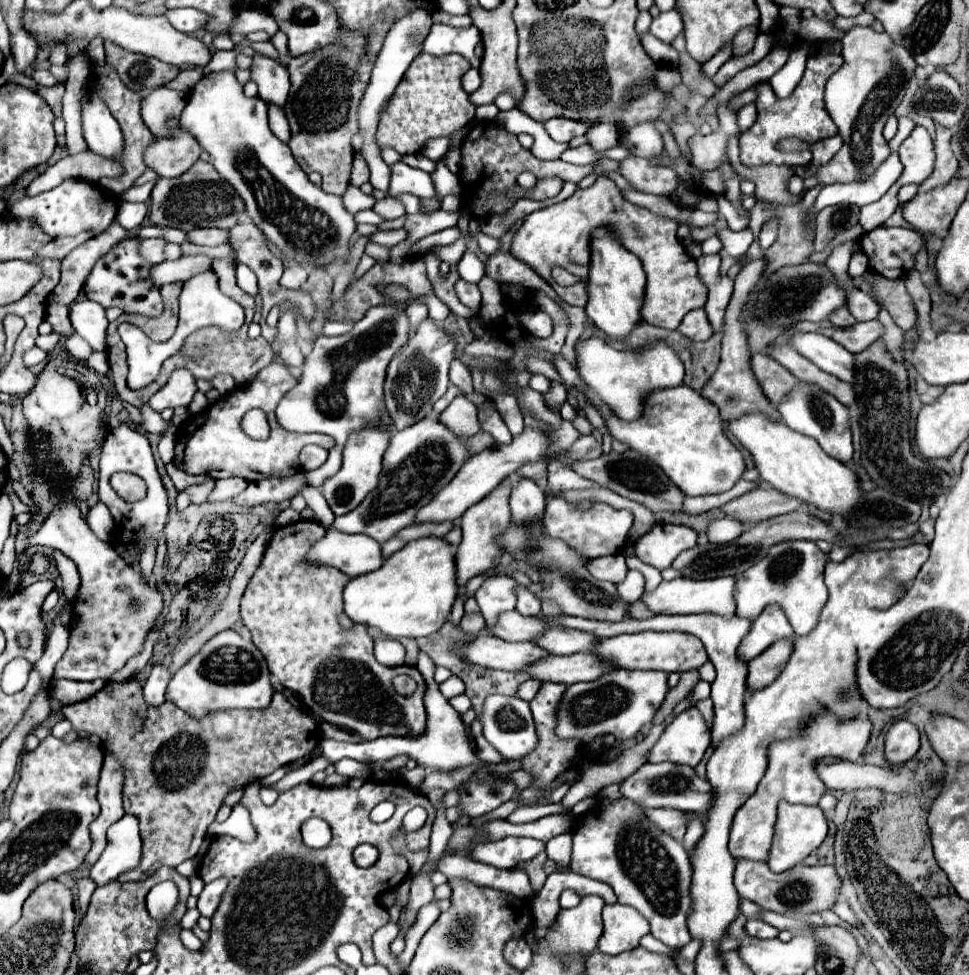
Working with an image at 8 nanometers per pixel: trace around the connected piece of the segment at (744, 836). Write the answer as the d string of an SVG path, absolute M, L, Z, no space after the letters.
M815 712L811 720L807 720L803 732L791 740L777 740L767 750L767 772L761 778L755 794L737 810L729 836L729 852L735 860L755 860L767 862L773 826L777 820L777 804L781 800L805 800L807 806L817 806L819 798L827 790L815 772L815 764L827 756L843 758L849 762L857 762L871 738L871 722L865 714L851 716L851 720L841 722L837 716L829 712Z

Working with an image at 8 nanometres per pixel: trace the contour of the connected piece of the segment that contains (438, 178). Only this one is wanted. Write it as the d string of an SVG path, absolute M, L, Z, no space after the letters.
M443 160L437 162L437 168L435 168L435 172L431 174L431 178L433 178L433 182L435 182L439 200L441 200L443 196L447 196L447 194L461 196L461 180L459 180L459 176L451 174L451 172L445 168Z

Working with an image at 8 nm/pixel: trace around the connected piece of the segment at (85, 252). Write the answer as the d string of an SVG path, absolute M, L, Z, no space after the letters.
M115 218L105 232L87 240L85 244L77 246L71 254L67 254L61 262L61 280L53 290L53 300L63 306L73 304L95 262L123 238L127 238L127 230Z

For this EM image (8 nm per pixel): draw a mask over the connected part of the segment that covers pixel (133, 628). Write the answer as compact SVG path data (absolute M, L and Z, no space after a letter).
M73 488L65 490L63 500L51 510L49 518L41 524L37 534L27 538L27 544L31 546L49 546L61 550L65 556L69 556L81 574L81 592L79 598L73 602L73 626L71 626L71 638L69 648L63 654L63 658L57 662L55 676L53 678L67 678L67 680L109 680L117 670L125 666L125 662L139 654L143 648L143 640L147 632L155 626L155 618L159 616L163 608L163 594L155 588L149 588L149 584L141 578L139 568L135 570L131 564L127 564L113 548L113 544L99 540L87 522L81 518L79 504L73 502Z

